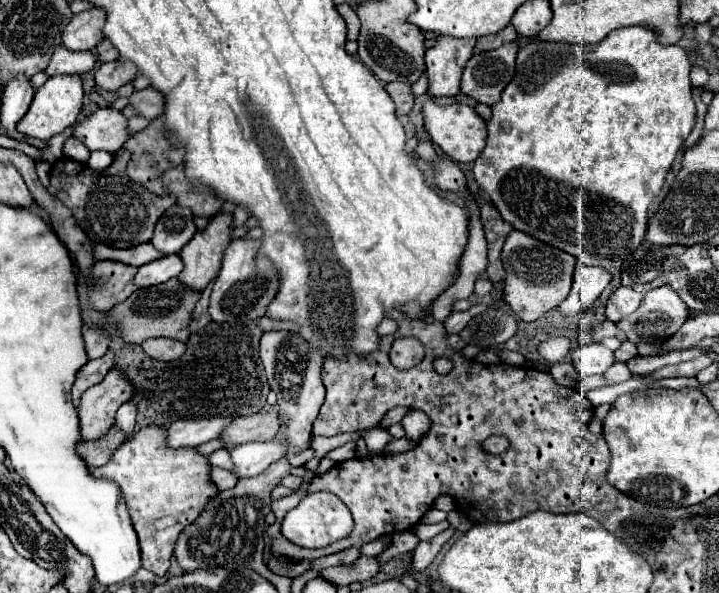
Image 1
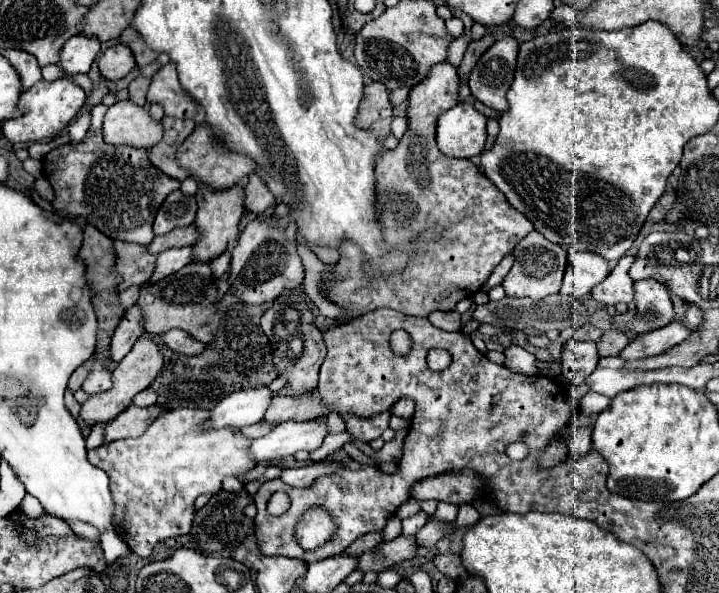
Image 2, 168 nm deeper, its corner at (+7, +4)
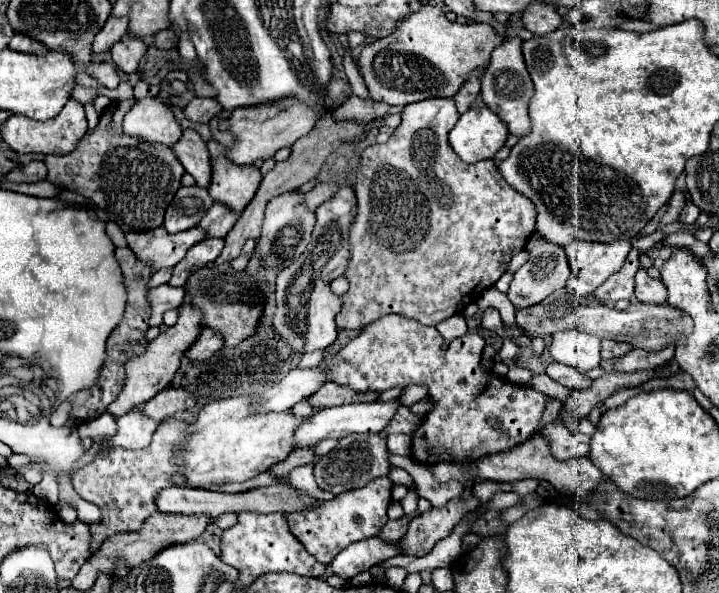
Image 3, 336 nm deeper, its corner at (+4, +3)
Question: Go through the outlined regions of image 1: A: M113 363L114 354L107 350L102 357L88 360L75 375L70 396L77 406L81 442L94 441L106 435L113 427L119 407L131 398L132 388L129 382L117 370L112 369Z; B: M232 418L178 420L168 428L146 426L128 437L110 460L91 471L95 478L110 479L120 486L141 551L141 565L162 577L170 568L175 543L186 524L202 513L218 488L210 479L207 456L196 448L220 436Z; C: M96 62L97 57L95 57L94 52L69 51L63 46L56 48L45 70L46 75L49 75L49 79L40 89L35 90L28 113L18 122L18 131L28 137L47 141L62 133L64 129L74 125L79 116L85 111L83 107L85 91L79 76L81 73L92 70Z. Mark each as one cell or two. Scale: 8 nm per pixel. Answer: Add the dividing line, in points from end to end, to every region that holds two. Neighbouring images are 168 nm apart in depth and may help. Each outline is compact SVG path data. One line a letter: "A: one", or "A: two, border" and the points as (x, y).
A: two, border (111, 368), (96, 384), (92, 384), (81, 395), (78, 405)
B: two, border (167, 428), (164, 439), (164, 443), (167, 446), (195, 448)
C: two, border (79, 75), (66, 73), (49, 76)

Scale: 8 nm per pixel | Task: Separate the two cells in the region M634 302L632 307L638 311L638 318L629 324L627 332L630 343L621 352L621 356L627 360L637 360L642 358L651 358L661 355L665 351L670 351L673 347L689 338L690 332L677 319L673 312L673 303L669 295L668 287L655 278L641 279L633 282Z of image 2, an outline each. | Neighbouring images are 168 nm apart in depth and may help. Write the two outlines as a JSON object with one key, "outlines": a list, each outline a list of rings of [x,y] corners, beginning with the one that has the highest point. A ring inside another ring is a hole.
{"outlines":[[[[655,278],[633,282],[634,302],[632,307],[638,311],[638,318],[629,324],[629,338],[634,339],[642,333],[650,333],[670,325],[677,319],[668,287]]],[[[676,319],[670,325],[660,327],[660,329],[650,333],[637,335],[630,340],[630,343],[620,355],[627,360],[655,357],[665,353],[665,351],[670,351],[689,336],[690,332],[687,327]]]]}

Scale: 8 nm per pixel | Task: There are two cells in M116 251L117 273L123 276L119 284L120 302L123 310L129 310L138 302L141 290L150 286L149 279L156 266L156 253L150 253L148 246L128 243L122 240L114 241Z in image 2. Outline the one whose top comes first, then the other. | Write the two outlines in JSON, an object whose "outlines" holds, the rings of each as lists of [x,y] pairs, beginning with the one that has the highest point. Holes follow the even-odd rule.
{"outlines":[[[[122,240],[114,241],[114,248],[115,270],[124,280],[118,289],[124,291],[127,287],[148,283],[155,270],[157,254],[150,253],[148,246]]],[[[150,282],[145,283],[144,285],[127,287],[127,289],[125,289],[124,291],[120,291],[119,297],[122,309],[129,310],[135,302],[138,302],[141,290],[143,290],[143,288],[147,286],[150,286]]]]}

